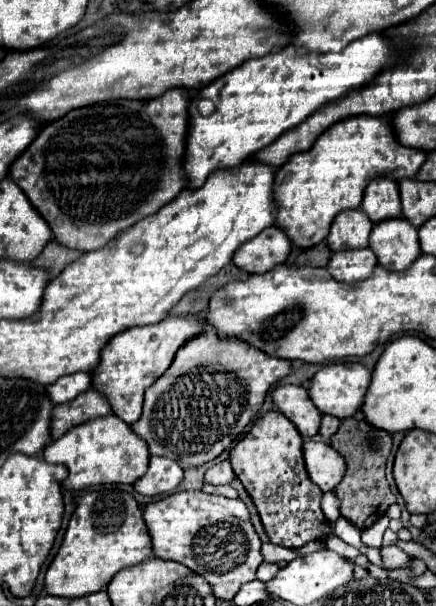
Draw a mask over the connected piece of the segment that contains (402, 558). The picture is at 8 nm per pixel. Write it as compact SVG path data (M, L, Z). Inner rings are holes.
M394 545L382 547L380 555L382 555L382 561L384 561L386 567L402 567L402 565L406 565L410 561L410 557L402 549L398 549Z

